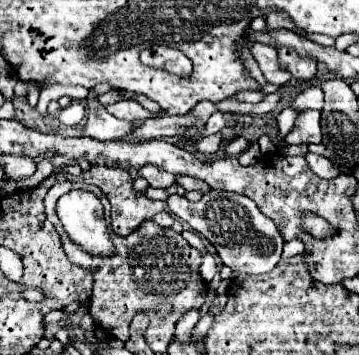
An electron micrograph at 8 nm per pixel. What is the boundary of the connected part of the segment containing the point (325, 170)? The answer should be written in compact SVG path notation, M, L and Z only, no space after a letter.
M307 153L305 159L307 159L311 171L313 171L315 175L319 175L321 179L335 179L335 177L339 177L339 173L341 173L339 167L337 167L331 159L325 159L325 157L321 157L321 155Z

